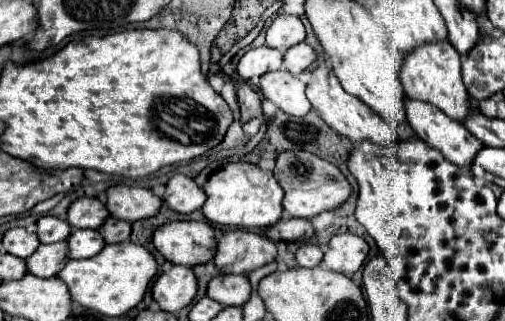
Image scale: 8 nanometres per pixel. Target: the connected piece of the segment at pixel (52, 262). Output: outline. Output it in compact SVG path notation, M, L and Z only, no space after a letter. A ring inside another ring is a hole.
M42 244L30 258L26 258L28 272L38 278L54 278L68 262L68 244Z

